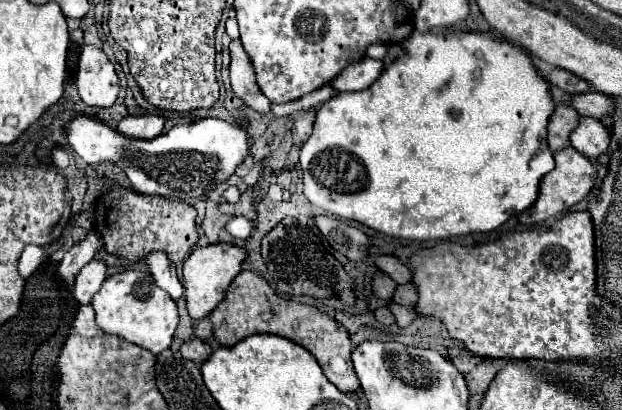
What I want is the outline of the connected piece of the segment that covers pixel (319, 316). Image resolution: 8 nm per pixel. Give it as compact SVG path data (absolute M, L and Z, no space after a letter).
M242 271L236 275L226 291L226 299L210 313L210 319L214 325L214 337L222 345L234 345L254 333L274 333L308 349L320 363L328 381L334 383L342 393L356 393L360 389L350 361L352 343L346 327L316 307L274 297L266 281L252 271Z

